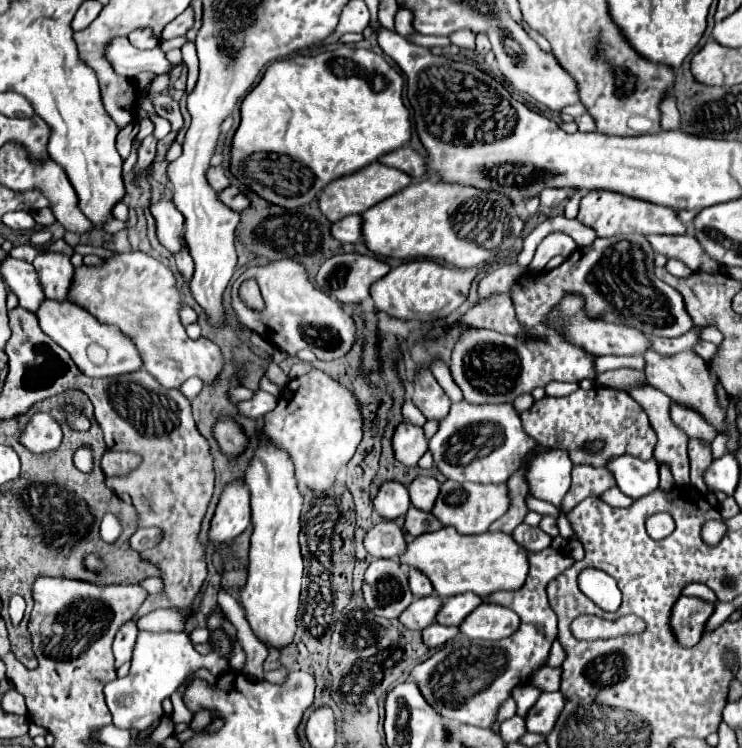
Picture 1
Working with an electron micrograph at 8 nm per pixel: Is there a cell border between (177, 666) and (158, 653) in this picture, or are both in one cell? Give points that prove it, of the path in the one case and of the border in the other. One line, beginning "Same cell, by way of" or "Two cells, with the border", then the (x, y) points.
Same cell, by way of (171, 653)

